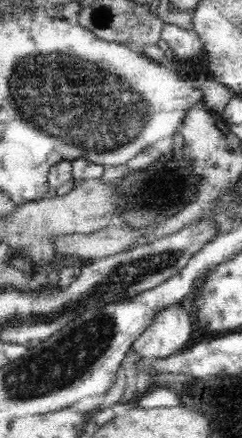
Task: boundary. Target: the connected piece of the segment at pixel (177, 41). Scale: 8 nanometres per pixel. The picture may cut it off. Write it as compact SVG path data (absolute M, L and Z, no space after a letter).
M167 21L160 31L160 39L163 39L172 50L175 58L194 57L203 52L202 42L198 34L192 30L184 30L180 25Z

